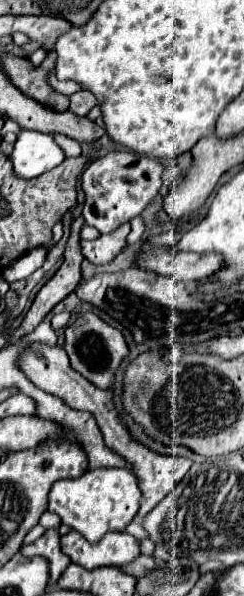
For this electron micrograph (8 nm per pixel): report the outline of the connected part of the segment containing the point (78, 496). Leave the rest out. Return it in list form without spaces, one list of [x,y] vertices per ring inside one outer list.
[[[127,468],[87,470],[79,478],[57,480],[49,492],[49,512],[57,514],[63,524],[79,532],[85,540],[97,542],[107,532],[121,532],[139,510],[141,490]]]

